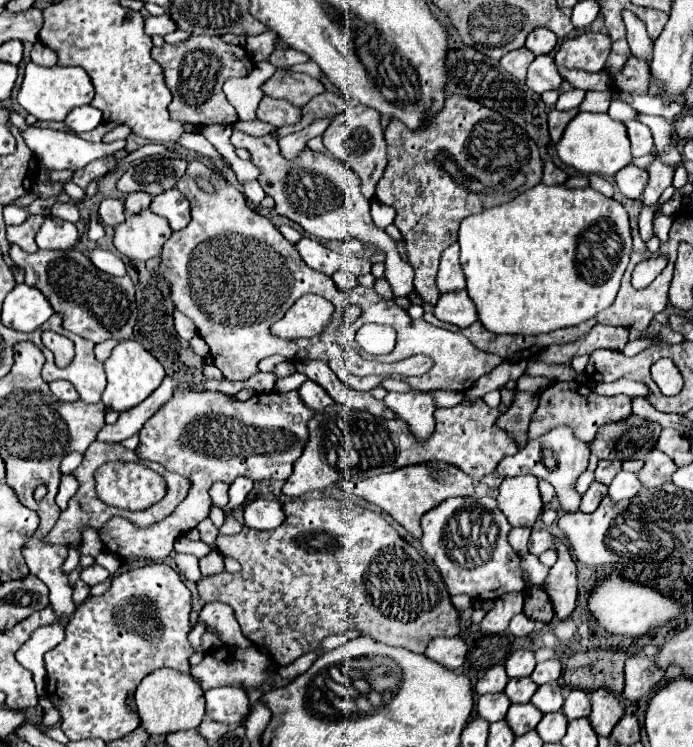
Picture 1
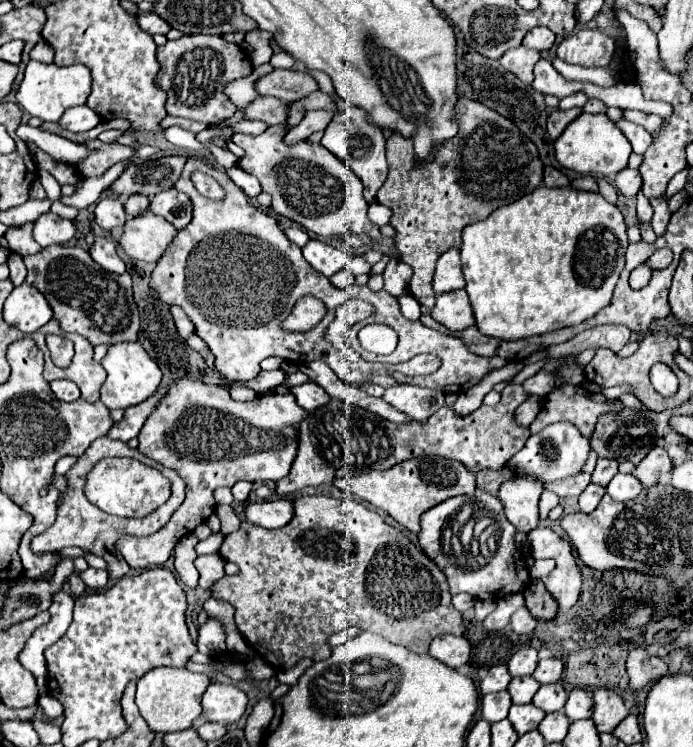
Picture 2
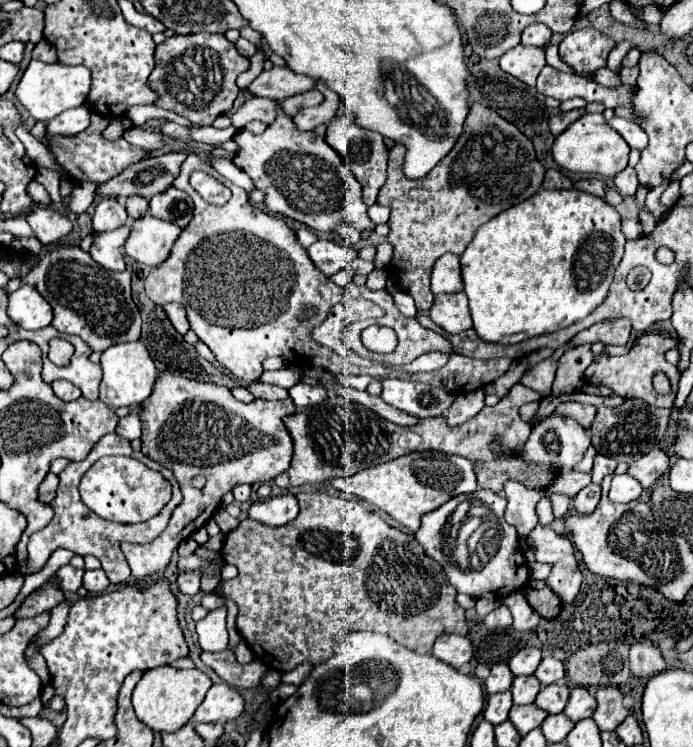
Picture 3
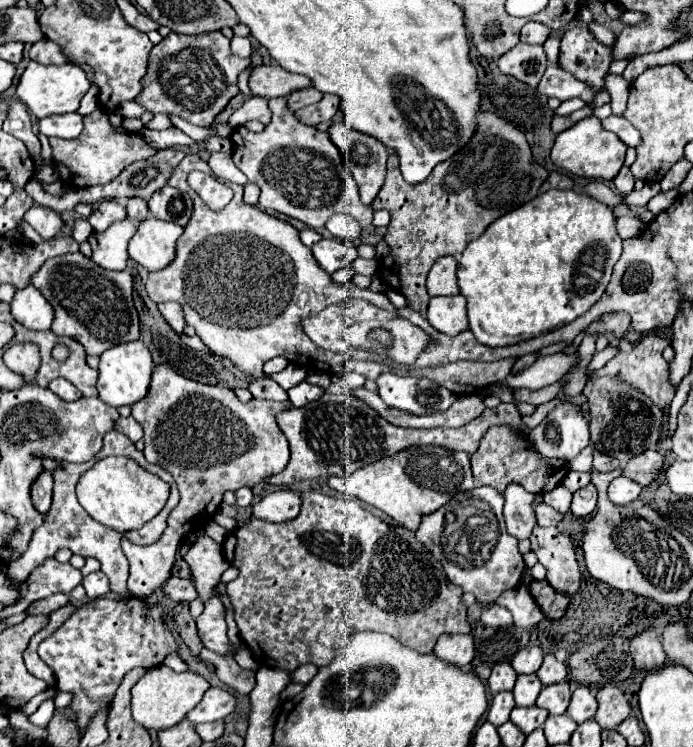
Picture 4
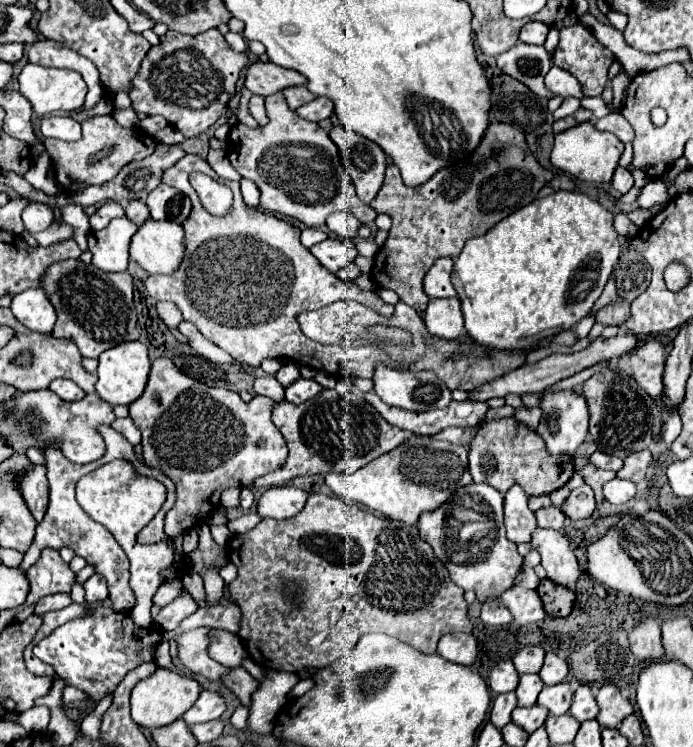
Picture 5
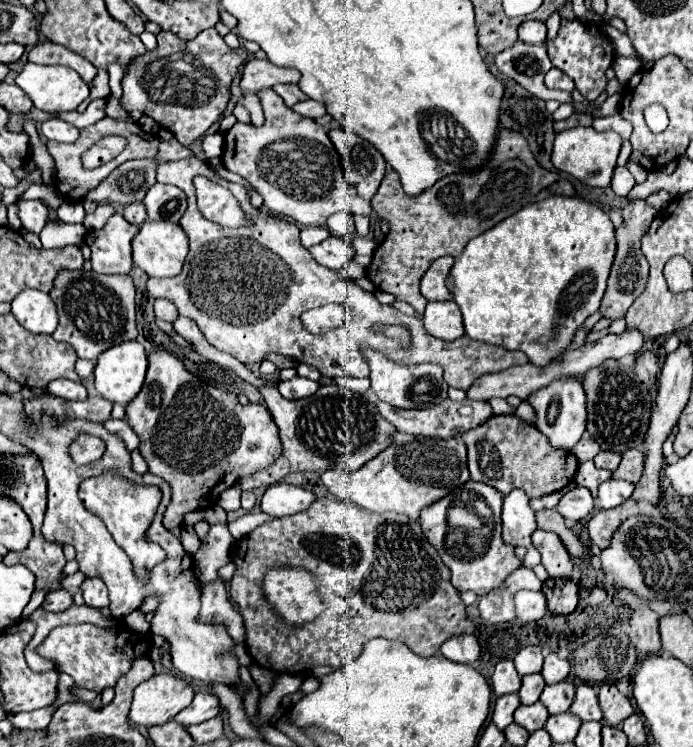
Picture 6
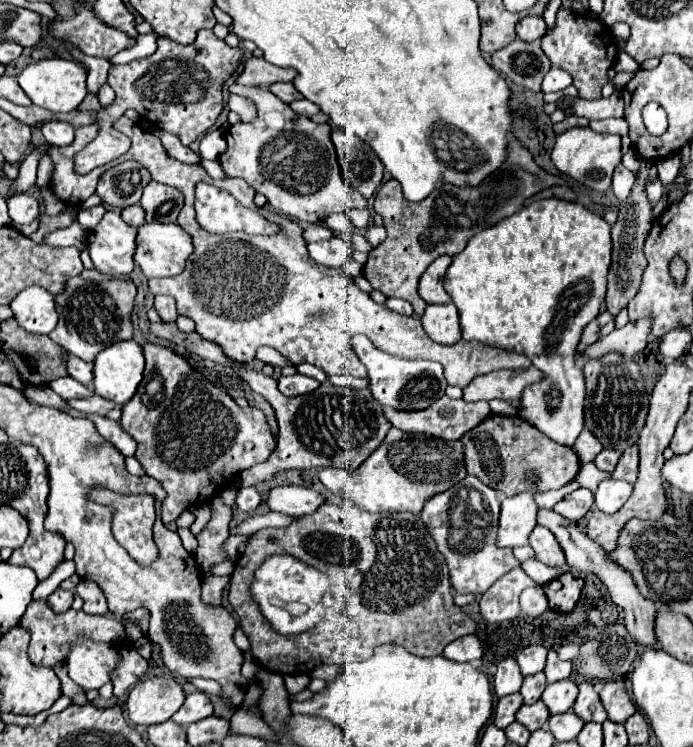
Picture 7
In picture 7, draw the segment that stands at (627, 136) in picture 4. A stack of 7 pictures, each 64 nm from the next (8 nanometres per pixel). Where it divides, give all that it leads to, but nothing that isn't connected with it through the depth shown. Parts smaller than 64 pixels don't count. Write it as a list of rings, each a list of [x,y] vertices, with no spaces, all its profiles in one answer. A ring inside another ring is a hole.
[[[606,118],[606,120],[598,120],[598,122],[590,122],[590,128],[596,132],[628,136],[628,122],[624,118]]]

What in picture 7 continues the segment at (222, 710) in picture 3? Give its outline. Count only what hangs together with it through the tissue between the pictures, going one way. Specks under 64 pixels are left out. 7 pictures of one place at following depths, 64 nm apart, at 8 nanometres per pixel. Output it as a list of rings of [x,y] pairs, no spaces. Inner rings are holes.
[[[194,692],[186,698],[184,706],[172,716],[172,720],[180,726],[188,726],[192,722],[198,722],[198,720],[204,720],[208,716],[214,714],[214,706],[208,698],[208,694],[204,692]]]

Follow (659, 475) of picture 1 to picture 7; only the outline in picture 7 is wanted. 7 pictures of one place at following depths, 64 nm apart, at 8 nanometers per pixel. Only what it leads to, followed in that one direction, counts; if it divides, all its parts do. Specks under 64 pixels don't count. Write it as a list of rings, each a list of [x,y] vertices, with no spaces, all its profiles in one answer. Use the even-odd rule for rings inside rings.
[[[626,448],[618,466],[616,466],[616,470],[612,472],[612,478],[626,480],[626,482],[634,484],[636,478],[638,478],[638,460],[640,460],[638,458],[638,448]]]

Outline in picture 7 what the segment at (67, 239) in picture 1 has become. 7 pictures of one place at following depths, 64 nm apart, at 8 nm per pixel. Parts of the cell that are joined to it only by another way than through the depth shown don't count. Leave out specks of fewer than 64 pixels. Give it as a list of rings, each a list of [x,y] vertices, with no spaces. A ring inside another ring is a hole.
[[[18,194],[8,200],[8,212],[16,224],[32,224],[40,216],[40,202],[30,194]]]

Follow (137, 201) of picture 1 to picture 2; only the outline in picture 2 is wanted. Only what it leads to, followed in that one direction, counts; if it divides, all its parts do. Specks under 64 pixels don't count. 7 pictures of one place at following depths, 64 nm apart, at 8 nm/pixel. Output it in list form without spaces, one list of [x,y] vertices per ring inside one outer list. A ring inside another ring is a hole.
[[[132,194],[128,200],[126,200],[126,214],[132,218],[132,216],[138,216],[142,212],[148,210],[150,206],[150,198],[144,196],[144,194]]]

